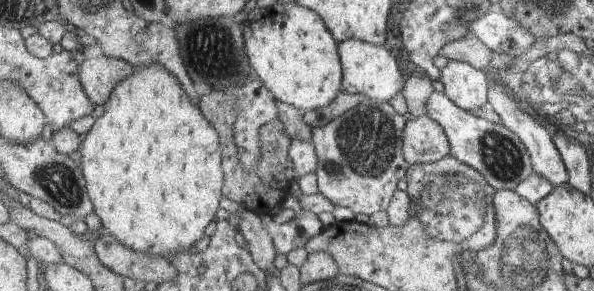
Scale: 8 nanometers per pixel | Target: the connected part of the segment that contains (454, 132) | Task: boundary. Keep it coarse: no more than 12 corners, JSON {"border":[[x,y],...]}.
{"border":[[432,93],[452,156],[495,190],[535,170],[528,147],[504,124]]}

